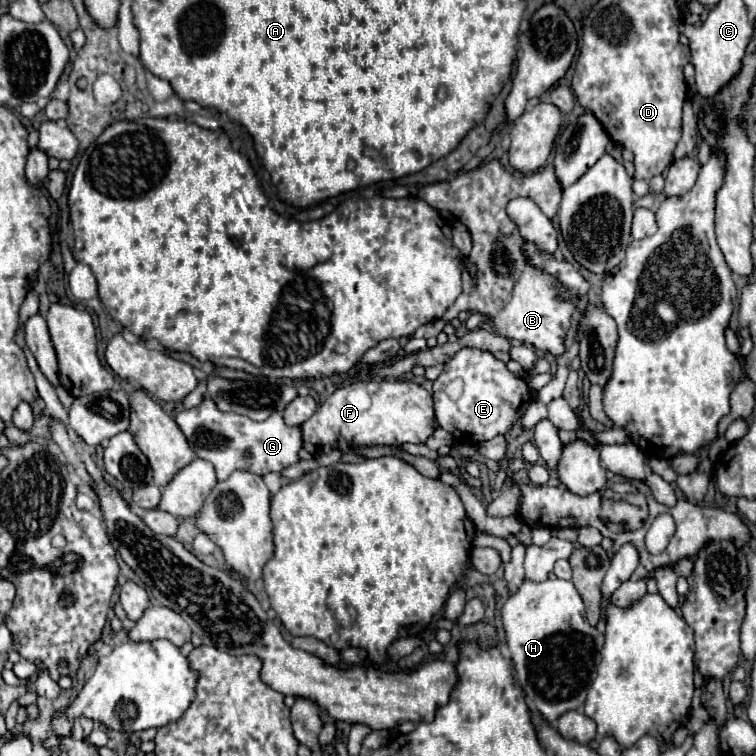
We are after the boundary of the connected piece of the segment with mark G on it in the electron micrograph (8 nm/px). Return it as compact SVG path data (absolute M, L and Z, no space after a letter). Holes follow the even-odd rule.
M204 398L200 406L182 410L176 414L176 424L184 432L190 448L198 458L212 462L218 480L226 480L234 470L250 470L254 474L282 472L284 468L296 464L298 452L302 448L302 432L300 426L286 426L280 412L272 412L268 420L256 422L248 416L240 416L234 412L220 412L212 400ZM250 450L250 460L244 458L244 452Z

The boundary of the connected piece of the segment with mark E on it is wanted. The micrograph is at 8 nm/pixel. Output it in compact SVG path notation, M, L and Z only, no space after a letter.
M476 348L460 350L450 362L446 362L442 374L434 382L434 410L440 422L440 428L450 432L458 444L480 444L498 434L506 434L512 424L520 420L520 406L524 398L532 398L530 388L524 378L512 374L504 362L496 360L490 352L482 352Z

